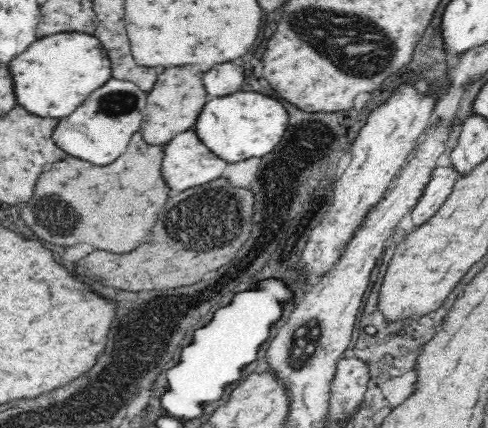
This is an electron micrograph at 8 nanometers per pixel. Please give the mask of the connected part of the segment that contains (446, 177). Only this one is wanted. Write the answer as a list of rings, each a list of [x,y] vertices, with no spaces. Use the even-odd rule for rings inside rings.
[[[439,166],[432,172],[430,182],[425,186],[422,198],[411,212],[414,225],[420,226],[440,210],[454,190],[456,181],[461,174],[454,166]]]

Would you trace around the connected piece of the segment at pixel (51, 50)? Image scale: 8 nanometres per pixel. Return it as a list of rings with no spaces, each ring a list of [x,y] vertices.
[[[62,32],[36,40],[27,50],[5,62],[16,104],[32,116],[66,118],[94,90],[112,78],[111,62],[100,41],[83,32]]]

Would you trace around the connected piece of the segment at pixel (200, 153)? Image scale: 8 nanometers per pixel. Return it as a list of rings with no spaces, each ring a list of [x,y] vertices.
[[[184,132],[164,146],[162,178],[172,192],[184,192],[218,180],[226,165],[222,158],[206,150],[194,132]]]

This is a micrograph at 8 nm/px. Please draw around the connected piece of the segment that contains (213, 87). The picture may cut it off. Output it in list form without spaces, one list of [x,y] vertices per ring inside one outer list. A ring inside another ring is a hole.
[[[222,64],[222,66],[214,66],[212,70],[208,70],[202,76],[204,88],[210,96],[226,96],[232,94],[240,88],[244,76],[242,76],[242,68],[234,66],[234,64]]]

